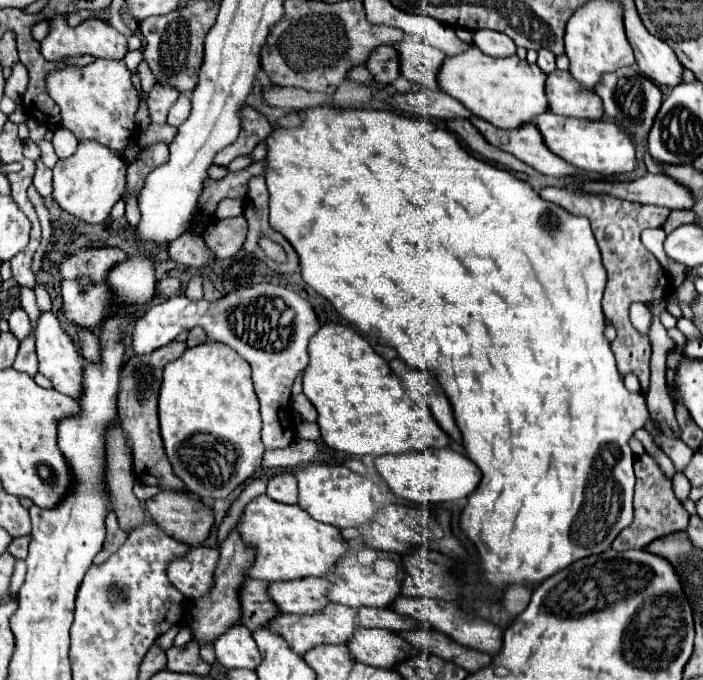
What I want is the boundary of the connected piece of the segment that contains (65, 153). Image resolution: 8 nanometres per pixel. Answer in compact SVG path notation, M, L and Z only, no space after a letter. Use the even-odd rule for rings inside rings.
M59 127L59 129L55 131L51 143L53 143L53 147L55 147L57 157L59 157L59 159L65 159L65 157L71 157L71 155L75 153L79 141L73 137L73 133L69 133L67 129Z

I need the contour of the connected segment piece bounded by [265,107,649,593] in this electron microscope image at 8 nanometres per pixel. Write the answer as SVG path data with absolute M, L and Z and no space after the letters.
M331 107L305 109L303 127L275 129L269 135L267 145L265 179L269 189L269 221L299 253L303 281L329 299L337 313L361 333L381 345L393 347L409 367L429 371L453 407L465 455L473 459L483 473L481 485L469 495L469 503L461 511L459 527L481 557L479 575L487 583L487 589L493 593L501 593L511 585L535 589L547 577L569 567L573 561L609 549L615 537L633 523L635 455L629 449L629 439L639 427L643 427L649 411L645 397L627 391L623 385L611 343L605 337L605 315L601 309L605 283L603 265L589 219L559 209L559 205L541 199L525 181L469 155L451 131L441 129L427 119L409 119L393 111L335 111Z

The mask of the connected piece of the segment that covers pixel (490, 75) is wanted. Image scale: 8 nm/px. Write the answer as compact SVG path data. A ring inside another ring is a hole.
M473 43L467 51L447 57L437 73L439 89L461 101L473 115L493 123L501 129L515 129L523 123L531 123L537 113L547 111L545 97L545 73L525 59L513 57L489 57L481 53Z

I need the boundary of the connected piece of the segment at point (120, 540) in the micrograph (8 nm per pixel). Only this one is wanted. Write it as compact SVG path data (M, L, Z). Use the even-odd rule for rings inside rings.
M111 511L111 513L107 515L107 539L105 539L103 551L101 551L99 555L103 555L103 559L105 559L107 555L115 553L115 551L125 543L125 539L127 539L127 535L125 535L125 531L117 525L117 517L115 517L115 513Z

